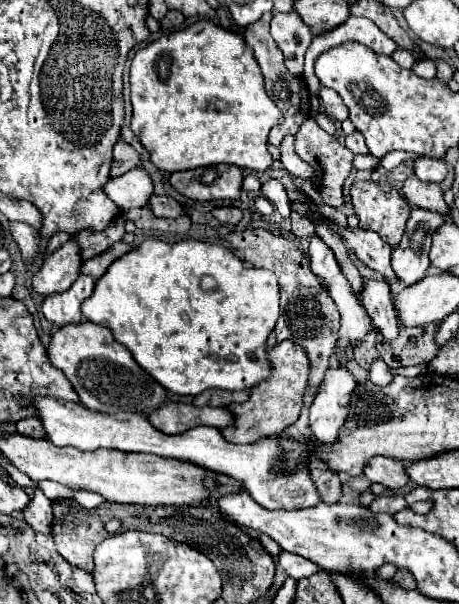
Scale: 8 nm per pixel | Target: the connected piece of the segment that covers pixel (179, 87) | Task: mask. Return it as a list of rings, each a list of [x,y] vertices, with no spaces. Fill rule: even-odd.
[[[197,21],[181,31],[175,31],[171,35],[163,35],[161,39],[153,41],[151,45],[139,49],[133,57],[133,63],[131,63],[131,105],[133,105],[133,119],[131,119],[131,131],[139,137],[139,141],[143,143],[143,147],[149,151],[149,159],[151,163],[165,171],[165,173],[173,173],[173,171],[187,171],[187,169],[197,169],[197,167],[207,167],[207,165],[217,165],[217,163],[231,163],[231,165],[237,165],[241,169],[249,169],[249,171],[255,171],[255,173],[263,173],[265,169],[271,167],[273,159],[271,159],[271,153],[267,151],[267,135],[271,131],[271,127],[275,127],[279,121],[281,121],[281,111],[279,107],[269,99],[269,95],[265,93],[265,87],[263,87],[263,77],[261,77],[261,71],[259,71],[259,65],[255,61],[255,55],[253,55],[253,49],[245,43],[245,39],[233,31],[227,31],[211,21]],[[221,99],[227,103],[227,109],[225,111],[217,111],[215,109],[215,101]]]

